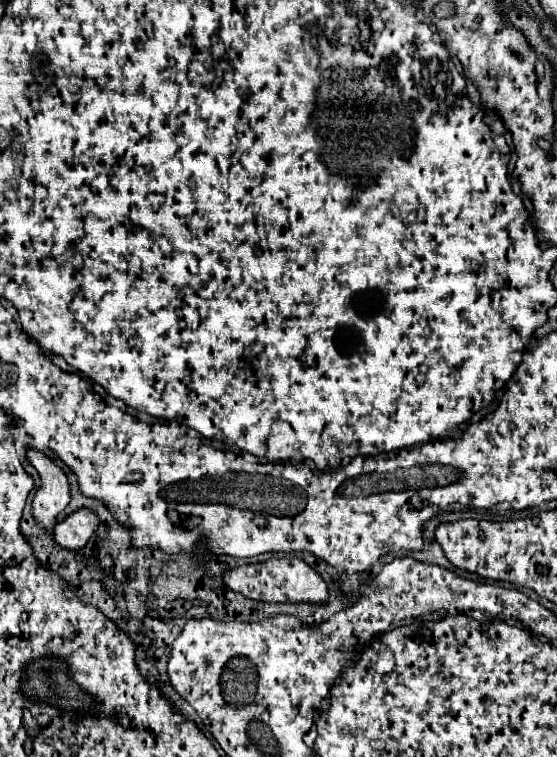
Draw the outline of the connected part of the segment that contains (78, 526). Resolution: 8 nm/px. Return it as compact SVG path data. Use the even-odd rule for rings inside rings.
M78 510L54 528L54 540L66 550L80 550L94 534L98 518L90 510Z

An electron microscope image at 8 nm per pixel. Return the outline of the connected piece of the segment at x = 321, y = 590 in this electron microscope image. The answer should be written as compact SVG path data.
M272 558L260 564L250 564L242 568L228 570L224 574L226 586L234 592L258 600L258 602L270 602L270 604L284 604L284 602L306 602L306 604L328 604L328 586L322 580L322 576L310 568L300 558Z

